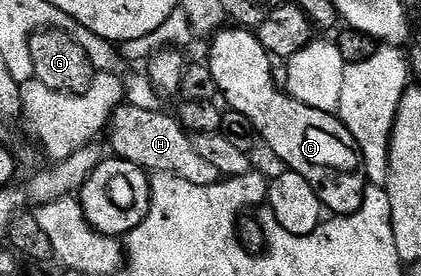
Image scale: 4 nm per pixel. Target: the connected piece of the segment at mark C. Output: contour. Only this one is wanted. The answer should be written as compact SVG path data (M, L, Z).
M226 26L213 33L210 44L210 60L208 66L212 70L212 78L216 78L221 99L226 99L225 107L232 112L244 114L252 126L262 136L263 145L274 151L276 159L289 171L300 174L300 178L308 181L308 186L316 190L323 209L334 216L351 216L356 210L362 208L364 194L368 187L367 173L361 149L358 148L356 138L342 125L333 112L321 112L312 110L312 106L304 106L296 98L292 98L289 92L274 85L274 72L270 69L272 57L264 50L264 46L258 41L253 31L241 26Z

